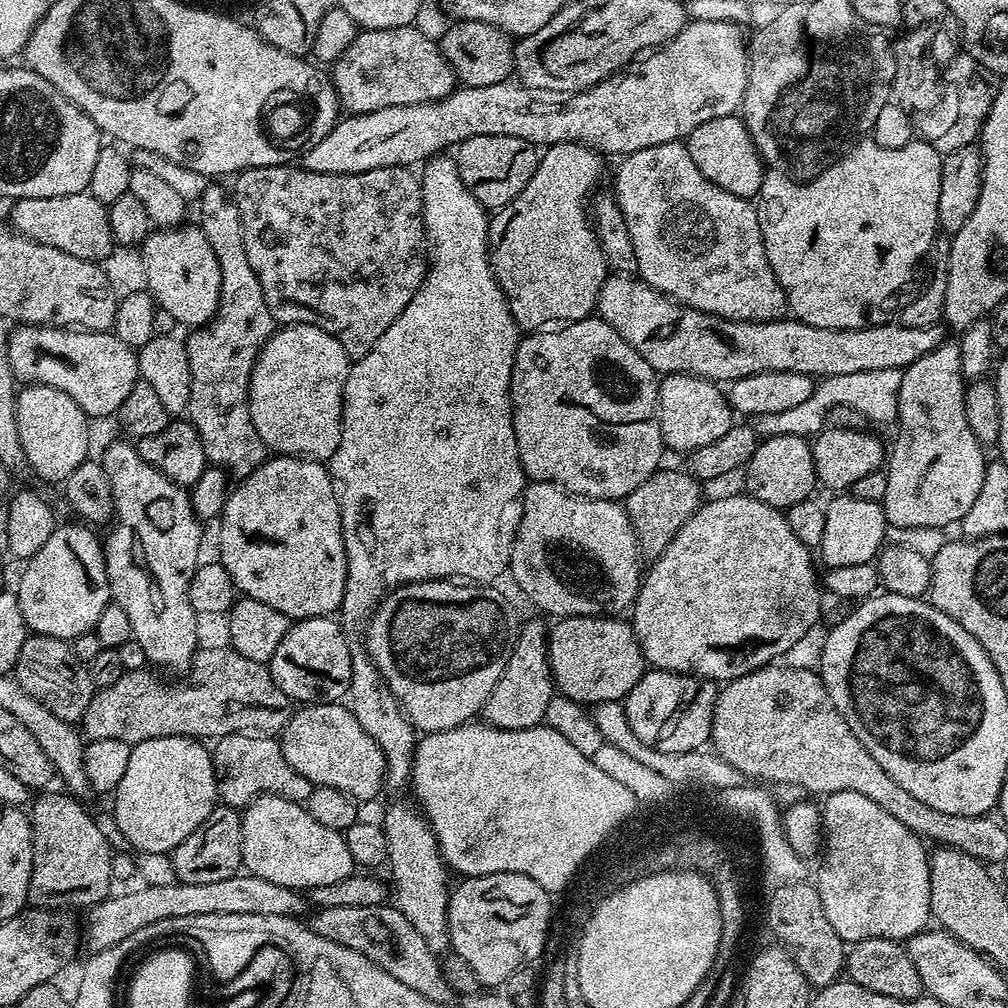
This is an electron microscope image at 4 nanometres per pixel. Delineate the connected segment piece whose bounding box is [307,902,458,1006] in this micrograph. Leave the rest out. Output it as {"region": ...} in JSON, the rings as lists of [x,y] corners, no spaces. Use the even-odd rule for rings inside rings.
{"region":[[[381,902],[374,906],[317,907],[315,911],[307,917],[307,927],[314,934],[330,942],[338,942],[338,946],[346,946],[346,950],[362,954],[370,962],[374,962],[374,966],[386,970],[390,978],[398,978],[402,986],[418,990],[422,998],[430,998],[430,1002],[438,1006],[452,1004],[458,1000],[457,993],[444,981],[444,972],[440,969],[437,957],[429,953],[426,938],[422,938],[422,934],[418,934],[418,930],[410,926],[406,914],[402,914],[402,910],[398,910],[391,903]]]}

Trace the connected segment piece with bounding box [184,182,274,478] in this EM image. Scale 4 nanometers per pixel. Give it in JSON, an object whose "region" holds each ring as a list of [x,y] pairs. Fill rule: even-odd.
{"region":[[[212,182],[207,185],[200,196],[200,220],[198,227],[206,234],[206,242],[214,249],[214,258],[218,258],[218,270],[222,270],[222,288],[220,301],[216,303],[216,315],[207,324],[193,328],[184,340],[184,349],[190,358],[190,402],[186,413],[187,419],[198,430],[198,438],[202,438],[202,450],[206,454],[209,465],[223,468],[225,473],[236,478],[248,476],[266,459],[266,449],[262,438],[258,438],[258,430],[254,430],[254,422],[250,418],[248,405],[248,383],[254,362],[262,350],[262,346],[274,331],[274,321],[270,314],[270,306],[266,306],[266,298],[262,294],[262,286],[258,282],[258,274],[250,267],[250,258],[246,258],[246,242],[242,234],[242,218],[238,214],[238,206],[233,193],[223,188],[223,183]]]}

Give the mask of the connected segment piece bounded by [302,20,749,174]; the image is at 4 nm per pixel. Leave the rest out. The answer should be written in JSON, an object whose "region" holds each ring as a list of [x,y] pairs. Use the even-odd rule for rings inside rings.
{"region":[[[692,20],[667,44],[643,57],[644,65],[629,67],[614,76],[581,92],[571,93],[561,104],[552,108],[553,93],[526,88],[516,82],[494,86],[457,87],[441,100],[410,106],[386,106],[373,112],[358,112],[337,119],[334,130],[318,142],[318,146],[303,153],[303,167],[322,174],[358,174],[379,168],[406,168],[423,165],[431,156],[447,153],[453,146],[475,136],[509,136],[526,138],[537,146],[550,144],[582,143],[601,154],[613,152],[616,158],[629,156],[644,147],[683,141],[702,122],[733,115],[746,94],[748,81],[748,50],[741,25],[730,22]]]}

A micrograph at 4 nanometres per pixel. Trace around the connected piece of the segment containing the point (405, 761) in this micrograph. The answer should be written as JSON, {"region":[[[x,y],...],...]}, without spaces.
{"region":[[[356,650],[352,653],[352,677],[346,704],[352,709],[354,718],[358,718],[358,726],[362,726],[362,730],[366,730],[366,734],[370,734],[370,738],[374,738],[382,750],[387,787],[400,788],[403,784],[405,787],[412,774],[412,753],[416,750],[418,733],[372,665],[367,651]]]}

